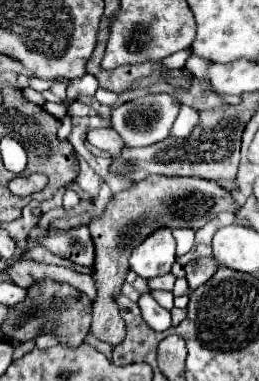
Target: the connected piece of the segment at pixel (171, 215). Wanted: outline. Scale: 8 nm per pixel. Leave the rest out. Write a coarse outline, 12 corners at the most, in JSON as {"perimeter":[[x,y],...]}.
{"perimeter":[[151,175],[113,195],[89,231],[97,301],[91,333],[117,347],[113,293],[131,251],[159,227],[201,229],[233,211],[199,177]]}

